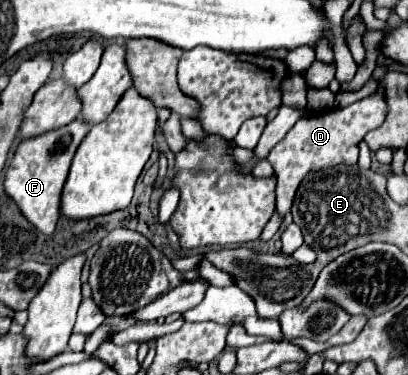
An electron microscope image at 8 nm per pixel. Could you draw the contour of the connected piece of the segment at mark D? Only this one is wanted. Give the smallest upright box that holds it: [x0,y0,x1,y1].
[267,82,388,216]

